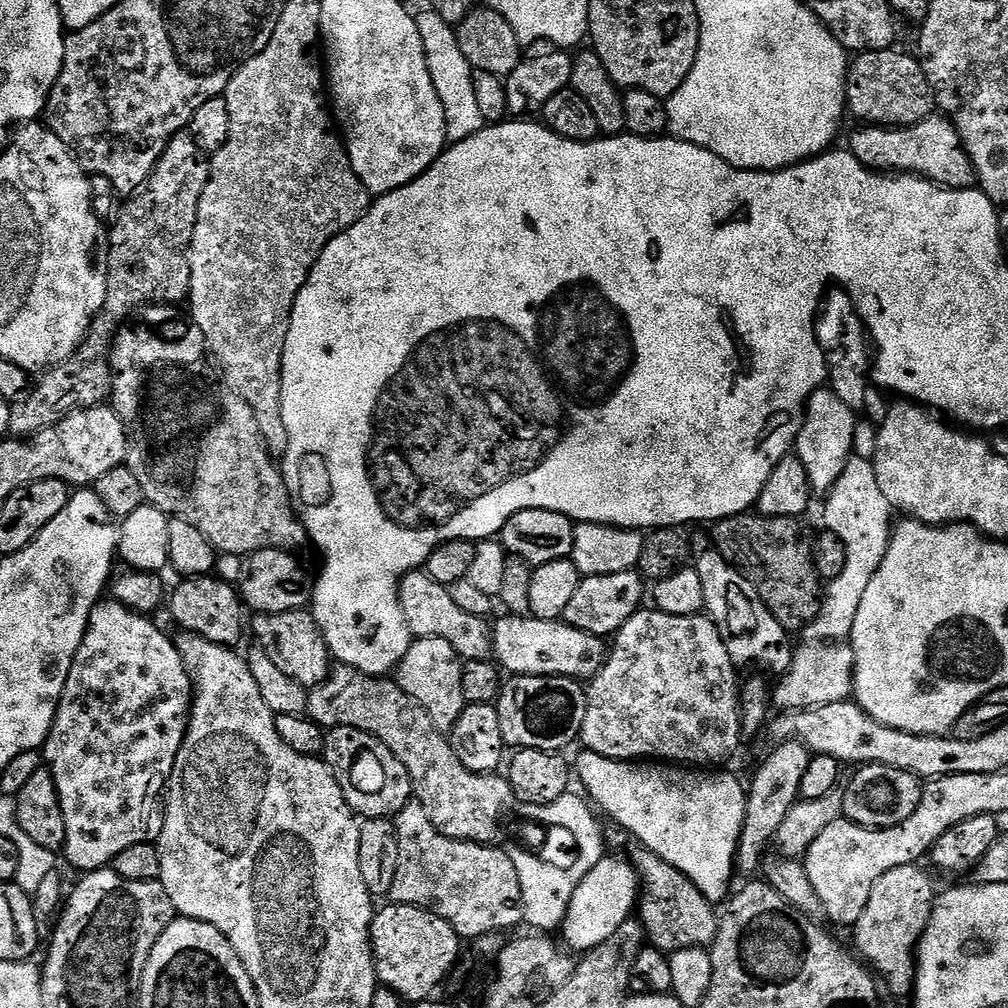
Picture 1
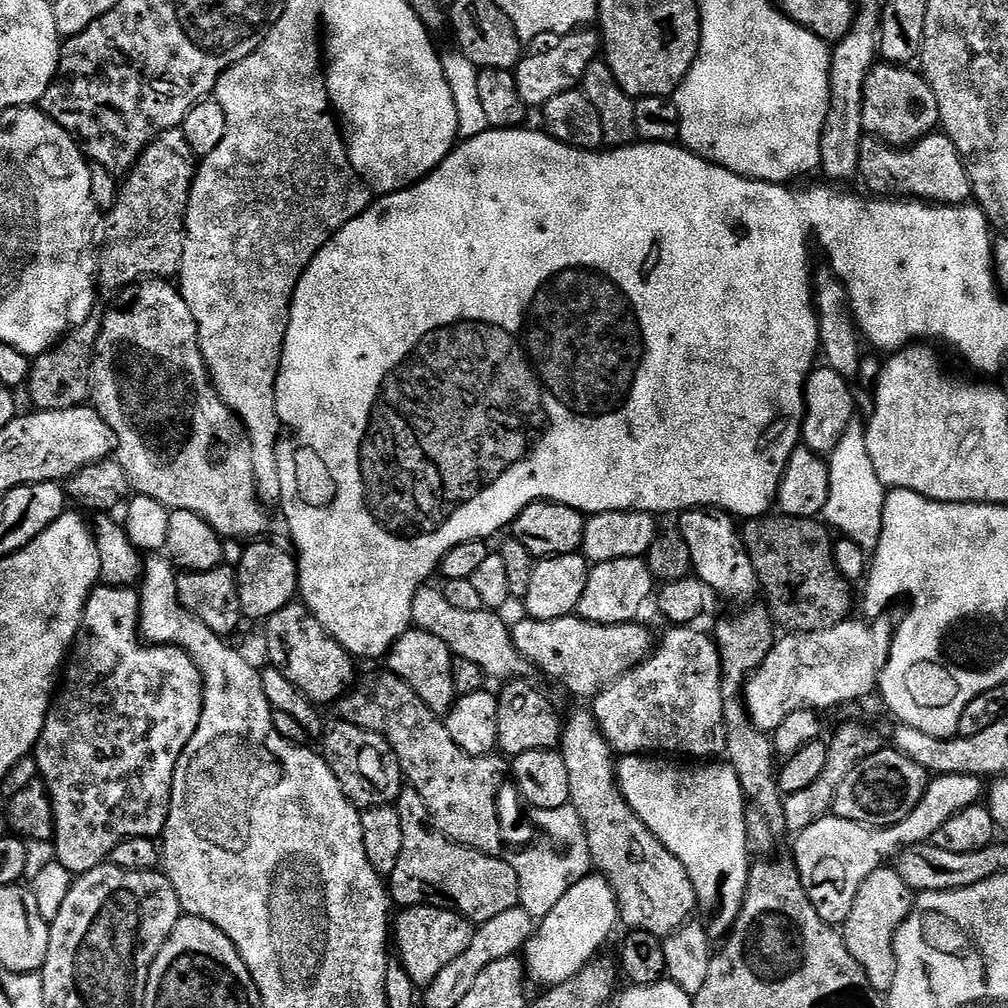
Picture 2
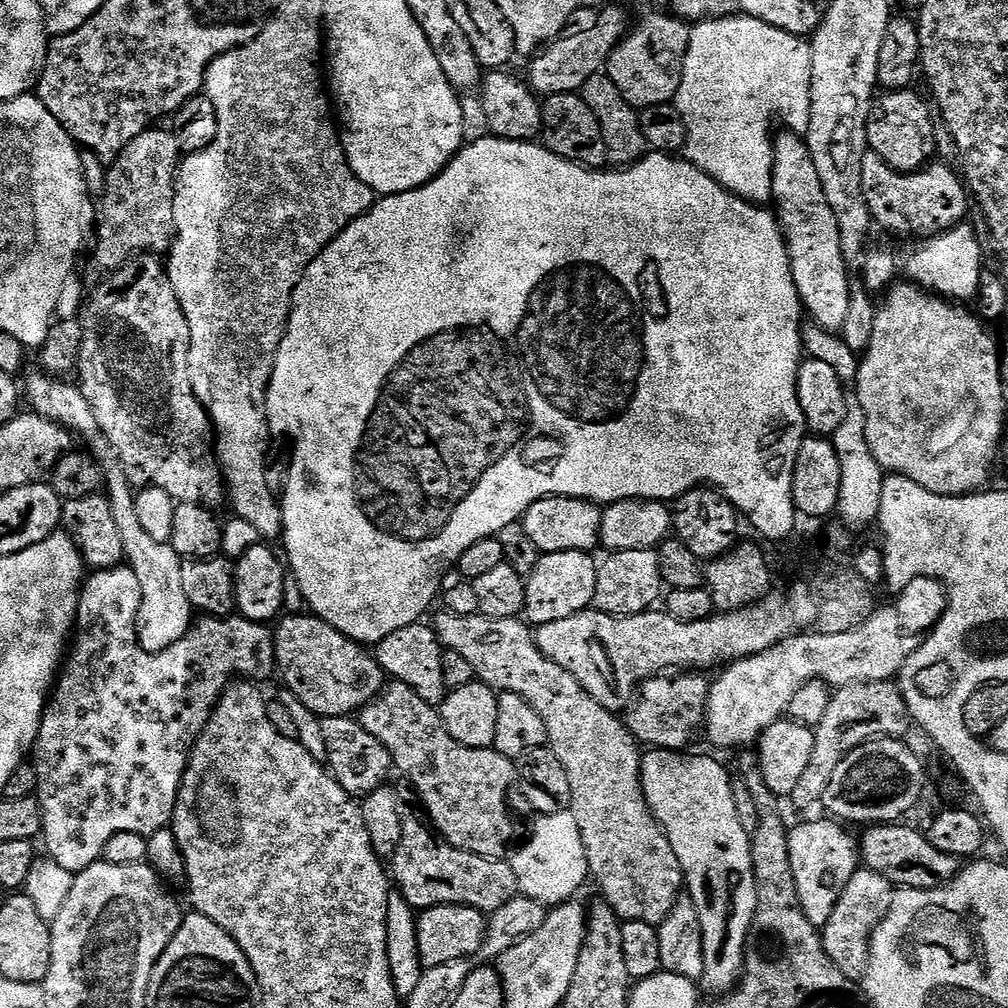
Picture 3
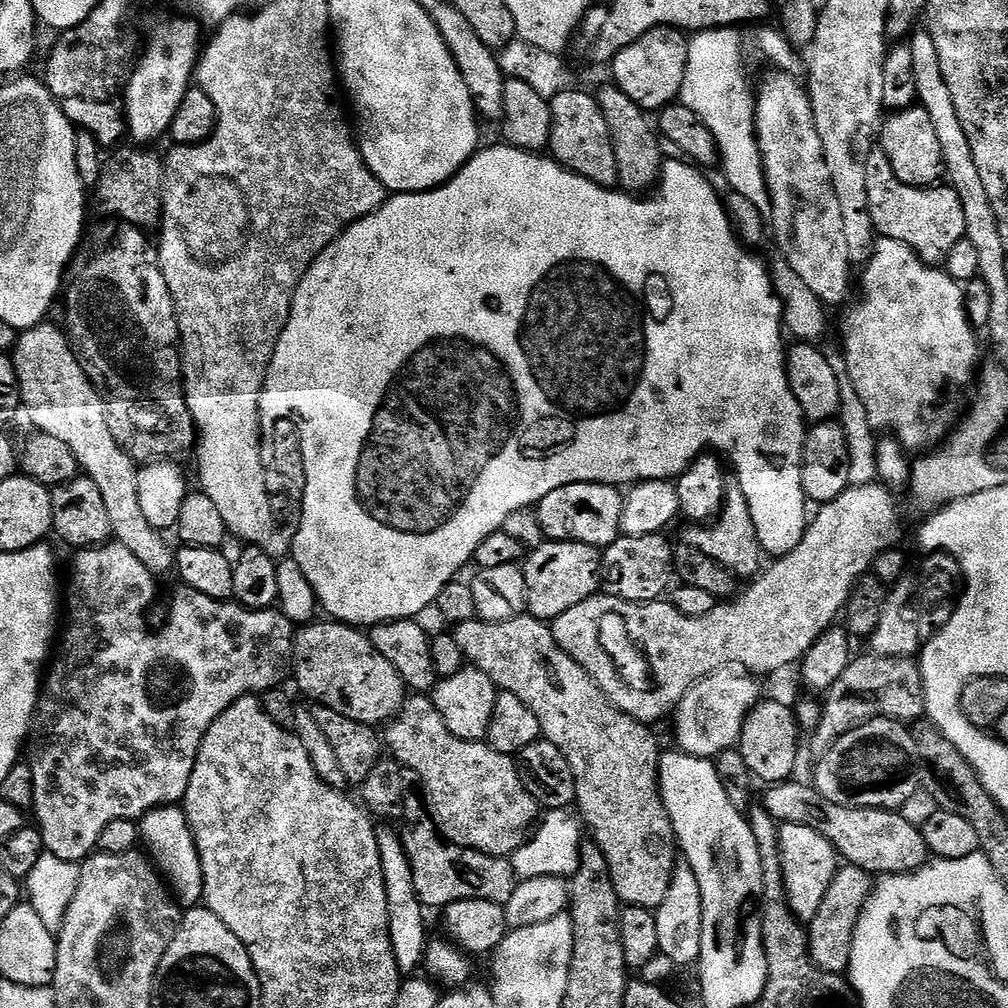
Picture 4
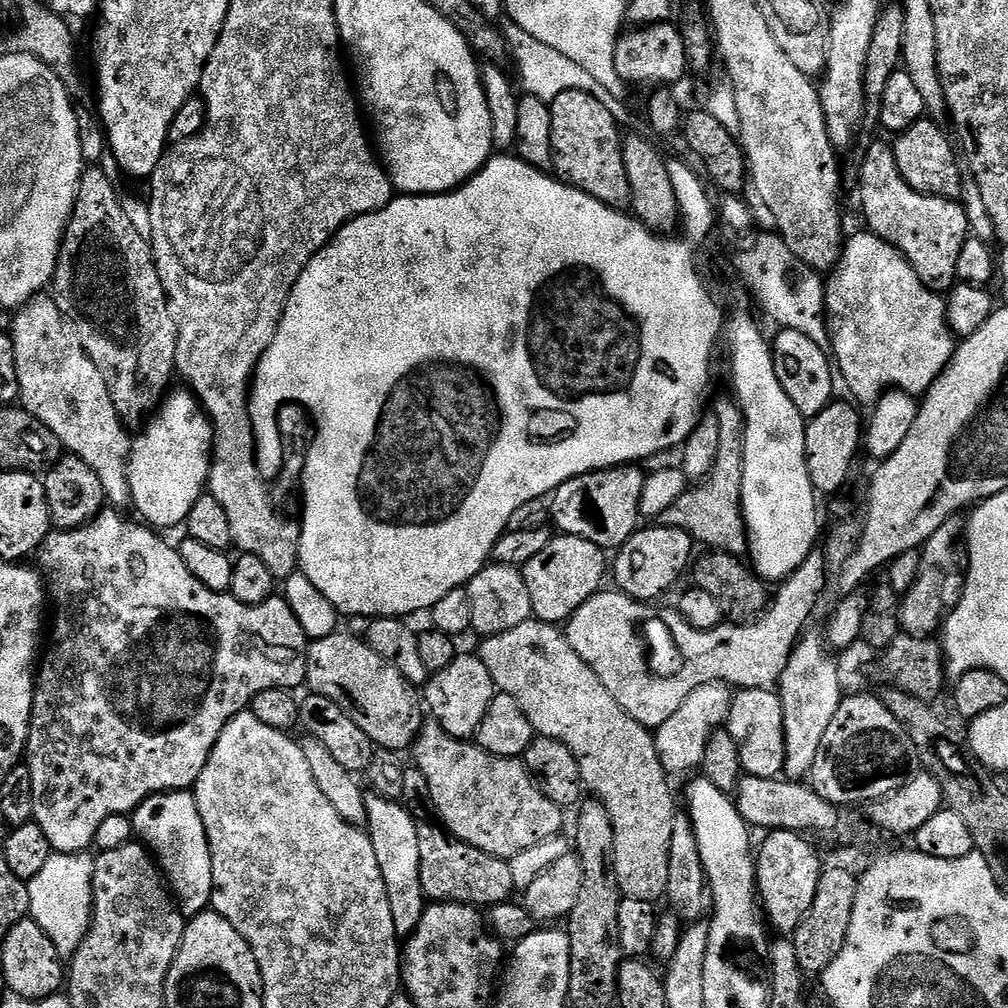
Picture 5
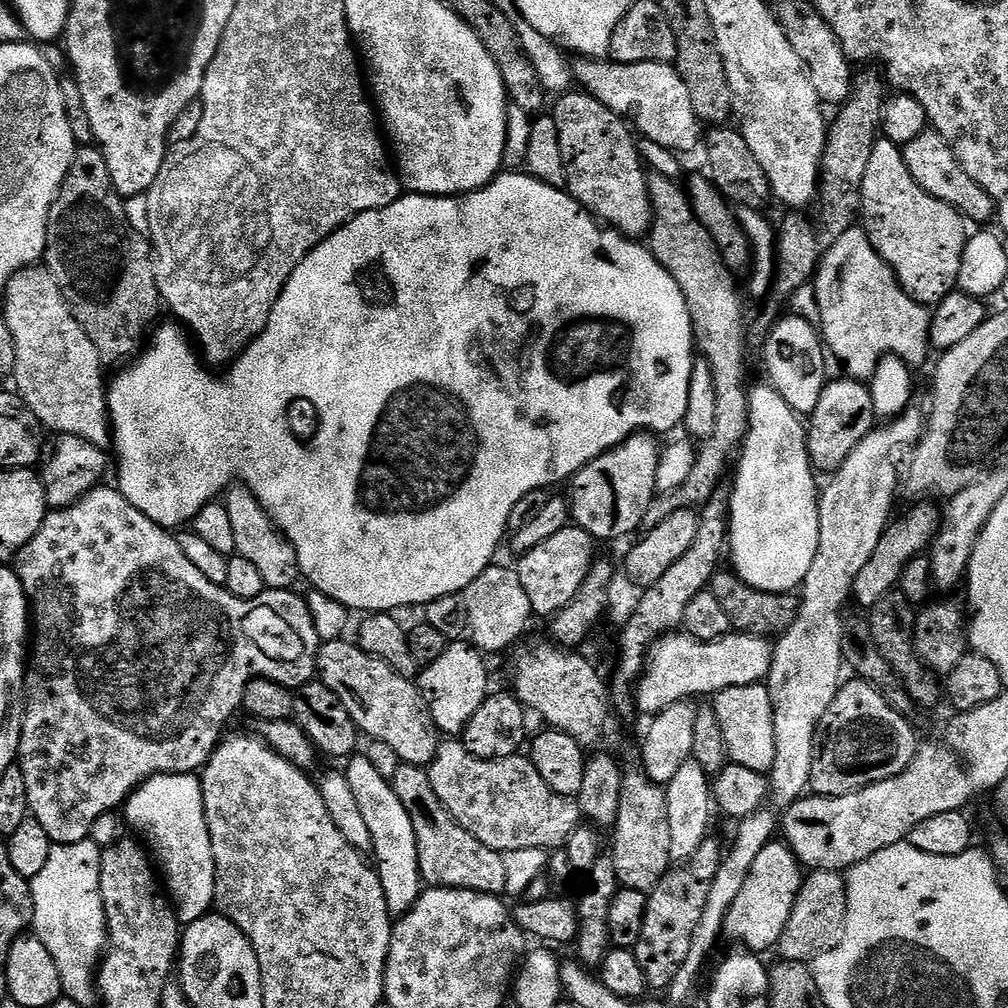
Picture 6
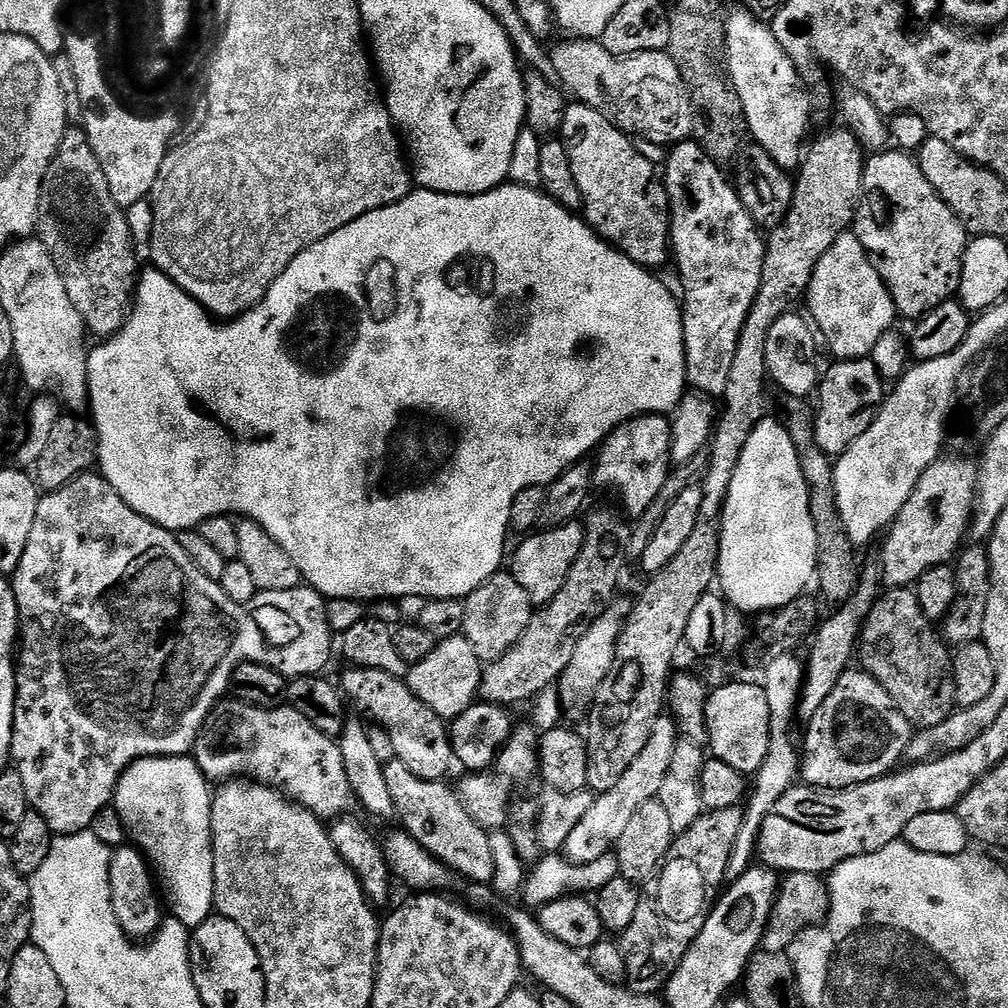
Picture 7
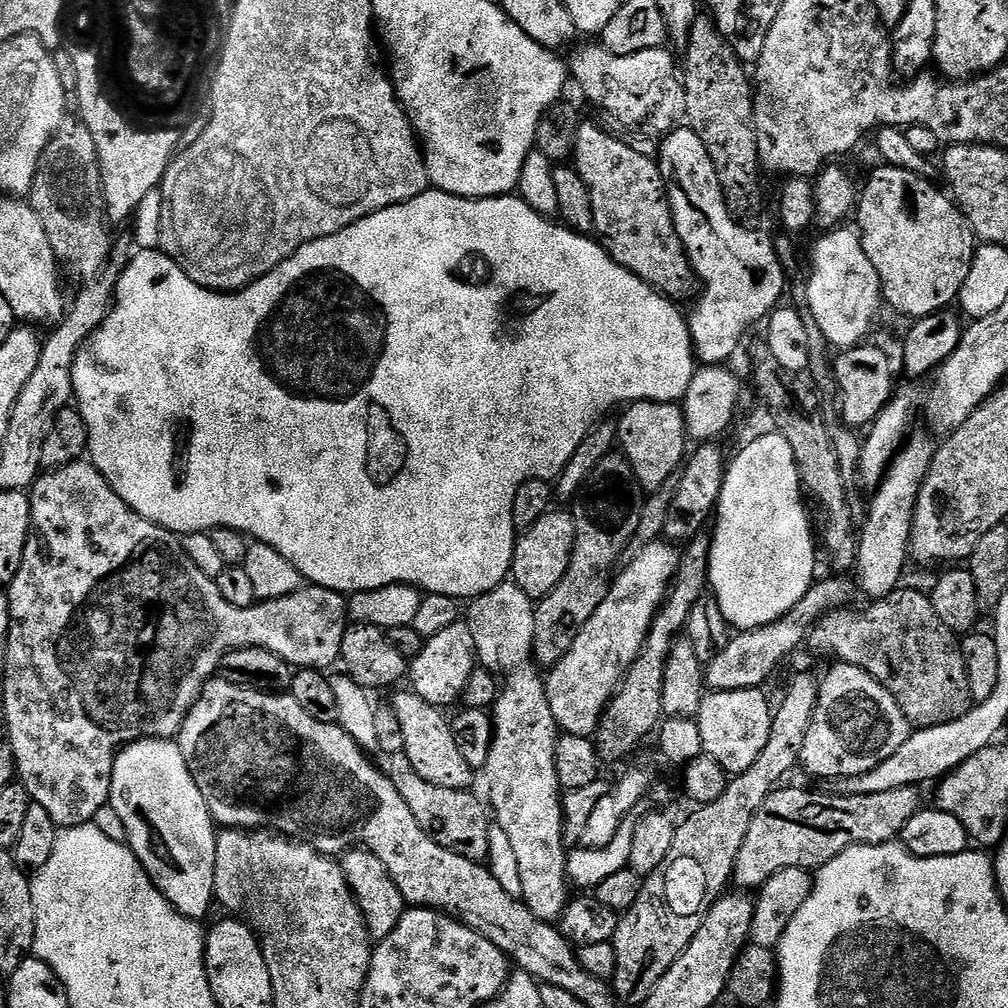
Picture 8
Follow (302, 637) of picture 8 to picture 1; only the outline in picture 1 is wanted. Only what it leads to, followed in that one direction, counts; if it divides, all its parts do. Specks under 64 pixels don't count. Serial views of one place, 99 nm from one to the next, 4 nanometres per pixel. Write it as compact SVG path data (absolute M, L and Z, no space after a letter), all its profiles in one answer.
M101 599L94 606L88 619L88 628L84 631L82 642L78 646L78 654L70 666L70 674L66 678L66 686L60 695L58 710L54 714L54 722L50 726L50 734L44 740L42 760L54 778L54 786L58 786L58 798L62 802L62 818L66 818L66 842L62 853L81 873L95 872L97 868L107 868L122 850L129 846L151 844L159 841L164 825L164 806L168 779L174 770L174 762L178 758L178 750L182 746L185 734L188 733L188 717L192 714L192 679L188 677L186 666L176 649L173 637L167 636L160 628L152 625L149 617L130 611L117 600Z

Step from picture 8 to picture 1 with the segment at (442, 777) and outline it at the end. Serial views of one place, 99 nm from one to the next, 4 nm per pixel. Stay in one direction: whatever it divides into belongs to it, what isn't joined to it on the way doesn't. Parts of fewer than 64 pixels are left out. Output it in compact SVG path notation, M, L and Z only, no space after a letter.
M311 611L265 612L253 615L250 632L260 639L257 640L258 646L266 654L270 654L274 666L278 666L278 670L282 670L286 678L294 678L294 682L298 682L303 688L311 690L318 687L333 667L334 657L329 652L328 643L325 642Z

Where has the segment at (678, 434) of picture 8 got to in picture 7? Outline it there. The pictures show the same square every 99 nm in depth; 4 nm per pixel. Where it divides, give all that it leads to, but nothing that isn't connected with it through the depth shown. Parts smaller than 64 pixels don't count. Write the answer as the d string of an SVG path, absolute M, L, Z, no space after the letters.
M649 414L635 416L633 420L625 420L605 438L596 458L597 460L594 460L595 487L597 489L616 487L620 491L620 500L624 503L623 511L629 517L635 518L646 514L650 502L658 498L658 490L666 486L668 473L674 468L672 425L669 417L664 414Z

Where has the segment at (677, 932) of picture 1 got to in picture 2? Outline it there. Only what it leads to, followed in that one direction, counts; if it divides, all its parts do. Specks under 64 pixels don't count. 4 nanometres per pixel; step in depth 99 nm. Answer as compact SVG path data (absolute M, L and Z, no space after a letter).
M584 710L567 717L558 751L566 762L566 770L570 770L570 807L576 811L578 818L582 818L595 871L606 877L614 890L616 905L620 911L619 923L625 924L625 929L634 932L645 932L661 938L671 936L683 924L689 923L697 911L694 882L690 882L686 866L682 866L682 862L678 862L678 858L674 858L674 854L670 854L670 850L662 846L660 839L630 810L630 806L620 795L620 786L616 782L617 757L601 734L600 725L591 711Z

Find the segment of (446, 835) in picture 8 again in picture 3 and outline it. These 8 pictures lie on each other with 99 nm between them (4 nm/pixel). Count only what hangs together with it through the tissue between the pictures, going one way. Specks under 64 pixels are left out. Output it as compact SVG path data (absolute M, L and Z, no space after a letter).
M410 806L404 808L402 842L398 842L398 850L390 857L391 879L412 908L423 910L439 904L461 904L491 914L518 895L518 878L514 878L507 859L491 860L454 847L437 835L431 823L417 812Z

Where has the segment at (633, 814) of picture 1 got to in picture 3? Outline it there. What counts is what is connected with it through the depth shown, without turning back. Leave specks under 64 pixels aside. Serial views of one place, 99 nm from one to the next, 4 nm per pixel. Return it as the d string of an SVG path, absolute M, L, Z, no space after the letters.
M653 748L643 753L640 762L640 777L646 794L646 802L678 854L678 862L684 871L687 895L694 902L700 915L702 926L702 946L704 947L704 978L709 993L724 994L736 987L744 975L748 935L752 932L754 914L758 906L758 890L754 878L752 861L752 841L750 834L734 810L732 793L733 777L712 756L687 756L684 750Z

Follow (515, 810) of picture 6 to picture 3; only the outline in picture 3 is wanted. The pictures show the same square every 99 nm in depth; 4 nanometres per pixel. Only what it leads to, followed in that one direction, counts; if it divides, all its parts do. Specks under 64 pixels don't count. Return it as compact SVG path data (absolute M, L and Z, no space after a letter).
M392 680L385 687L379 696L375 696L372 701L364 708L360 709L358 719L362 727L370 730L370 734L374 734L374 738L378 738L378 742L382 742L382 746L386 746L386 750L390 754L395 771L401 772L410 783L416 787L416 792L420 795L420 800L424 803L423 811L426 813L427 819L430 821L433 829L448 843L456 848L466 850L470 854L478 854L485 856L491 860L499 860L505 855L504 843L512 836L512 816L508 813L508 791L513 791L514 785L517 783L516 765L508 756L498 754L495 748L471 748L470 746L462 746L462 742L454 742L454 738L450 738L450 730L446 730L446 726L442 722L437 705L430 702L422 702L422 698L418 698L418 694L414 694L414 690L410 690L410 686L406 686L402 682Z

